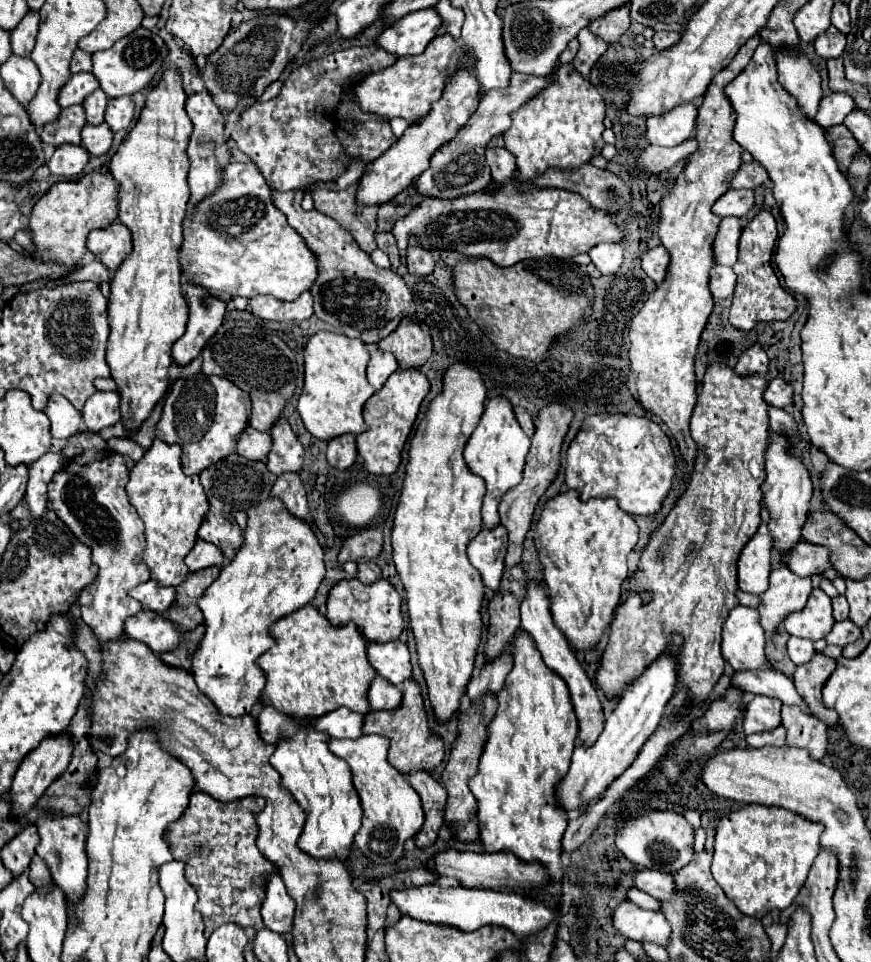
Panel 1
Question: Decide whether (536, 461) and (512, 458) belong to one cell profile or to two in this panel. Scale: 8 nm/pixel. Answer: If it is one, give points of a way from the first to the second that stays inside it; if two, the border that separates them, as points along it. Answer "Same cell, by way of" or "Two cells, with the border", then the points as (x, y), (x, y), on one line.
Two cells, with the border (500, 524), (500, 501), (506, 493), (511, 492), (516, 485), (522, 482), (525, 458), (528, 456), (532, 446), (531, 438)

